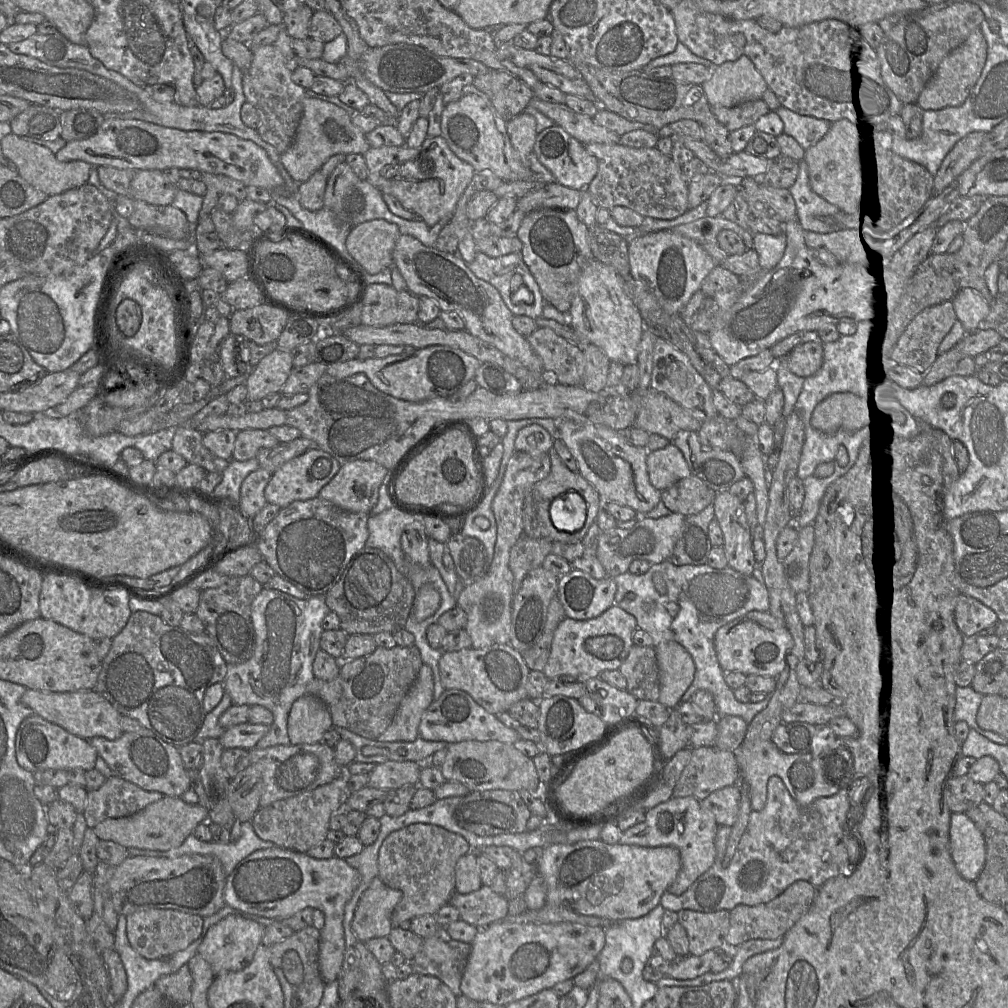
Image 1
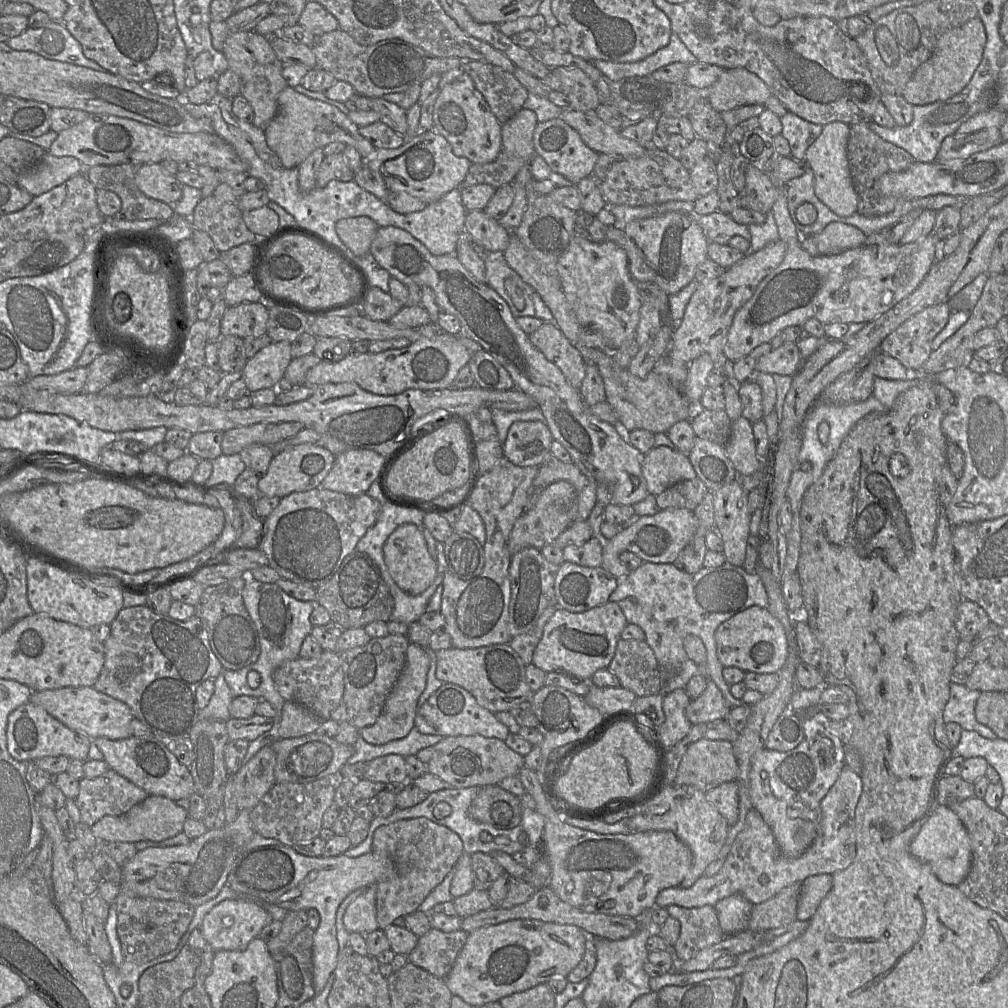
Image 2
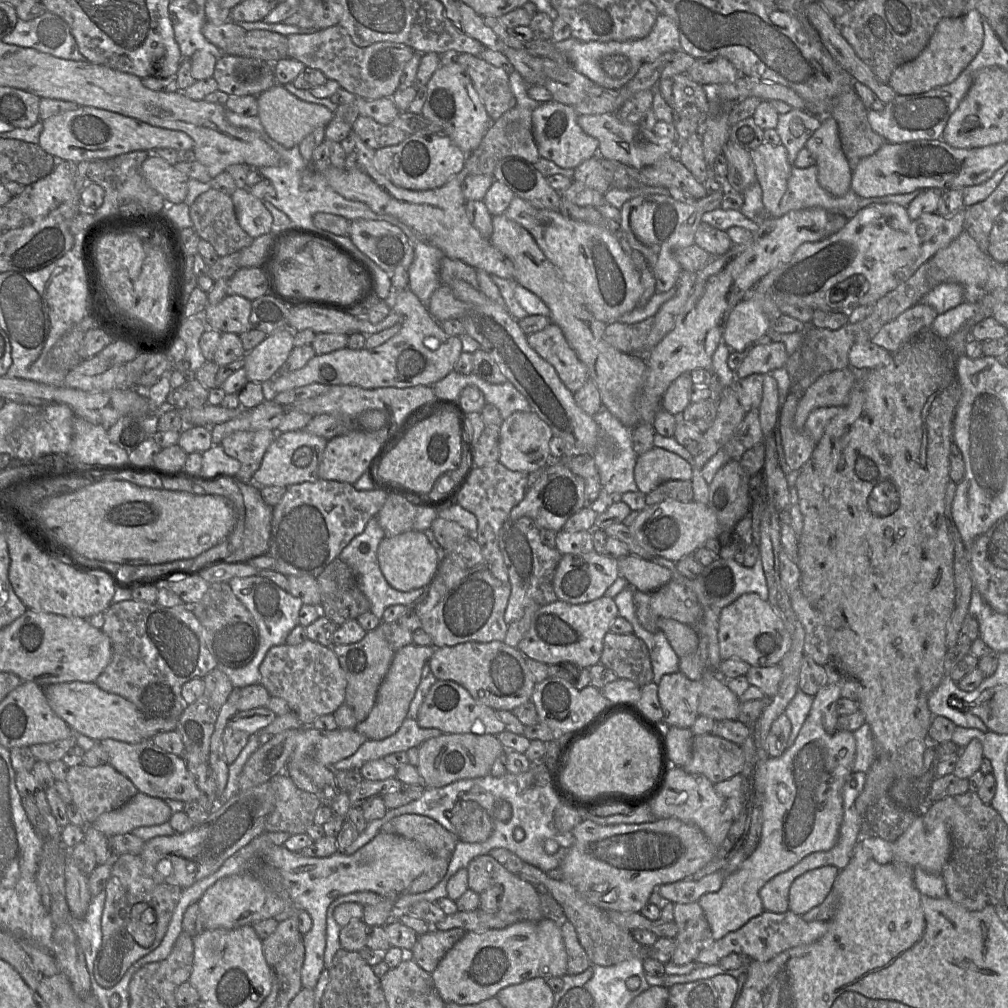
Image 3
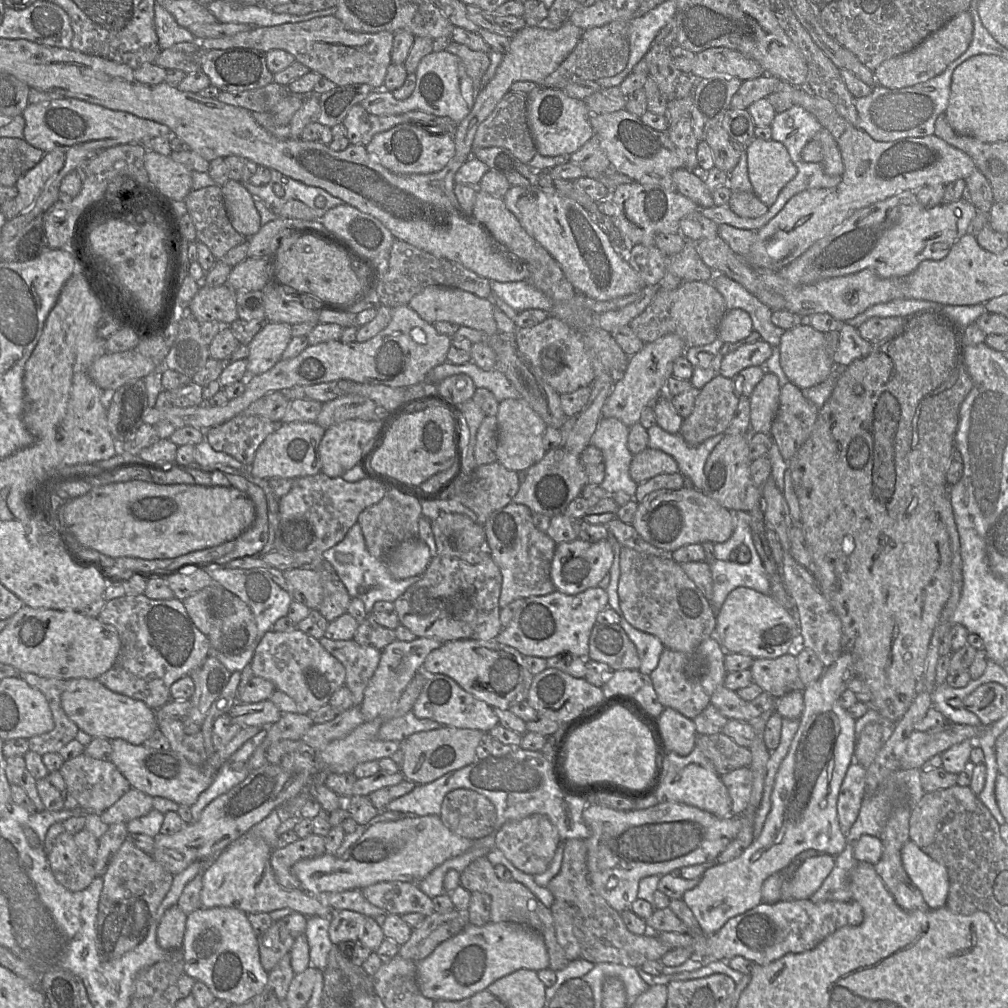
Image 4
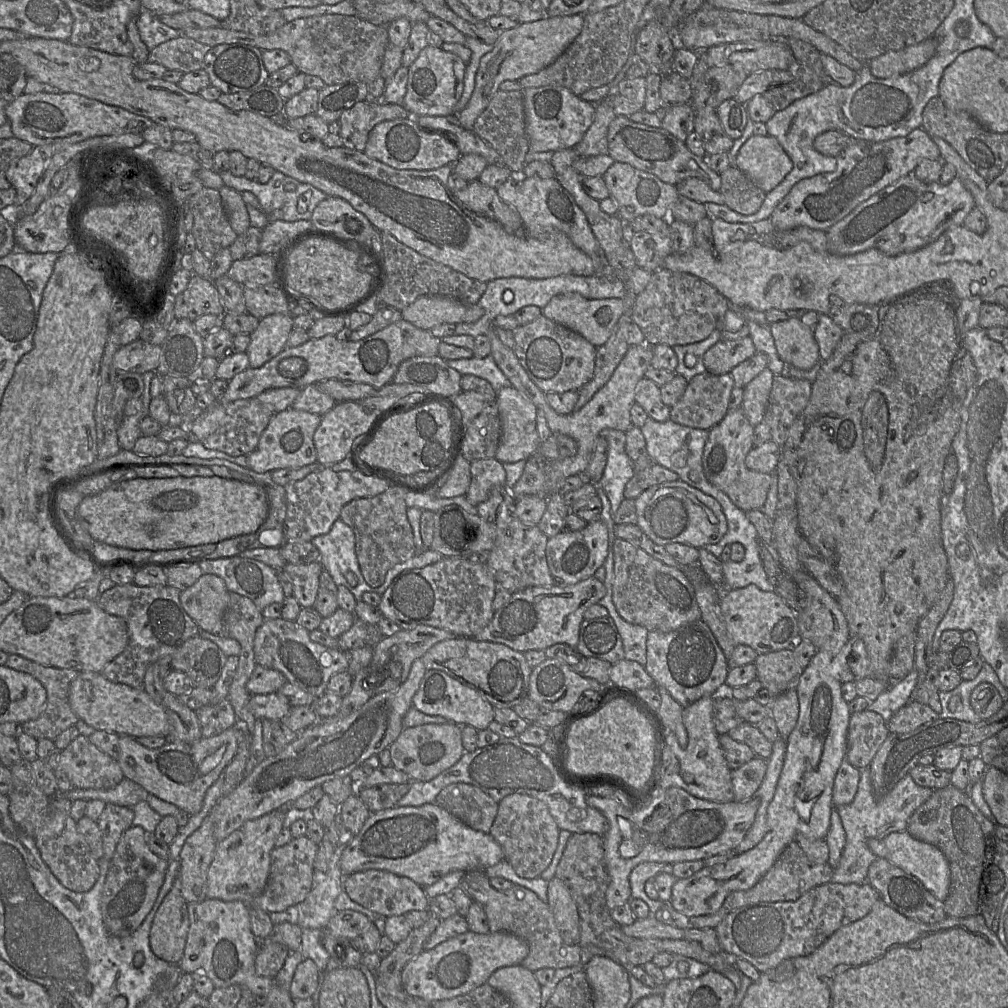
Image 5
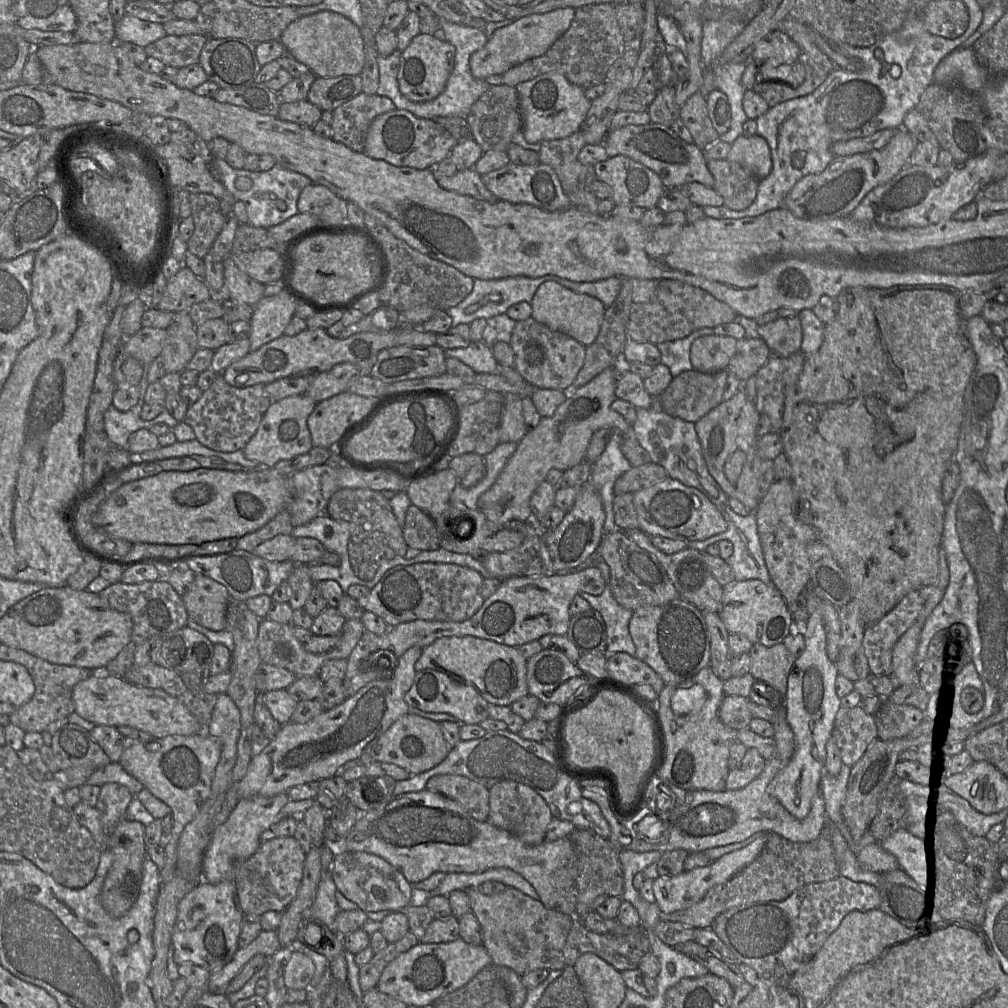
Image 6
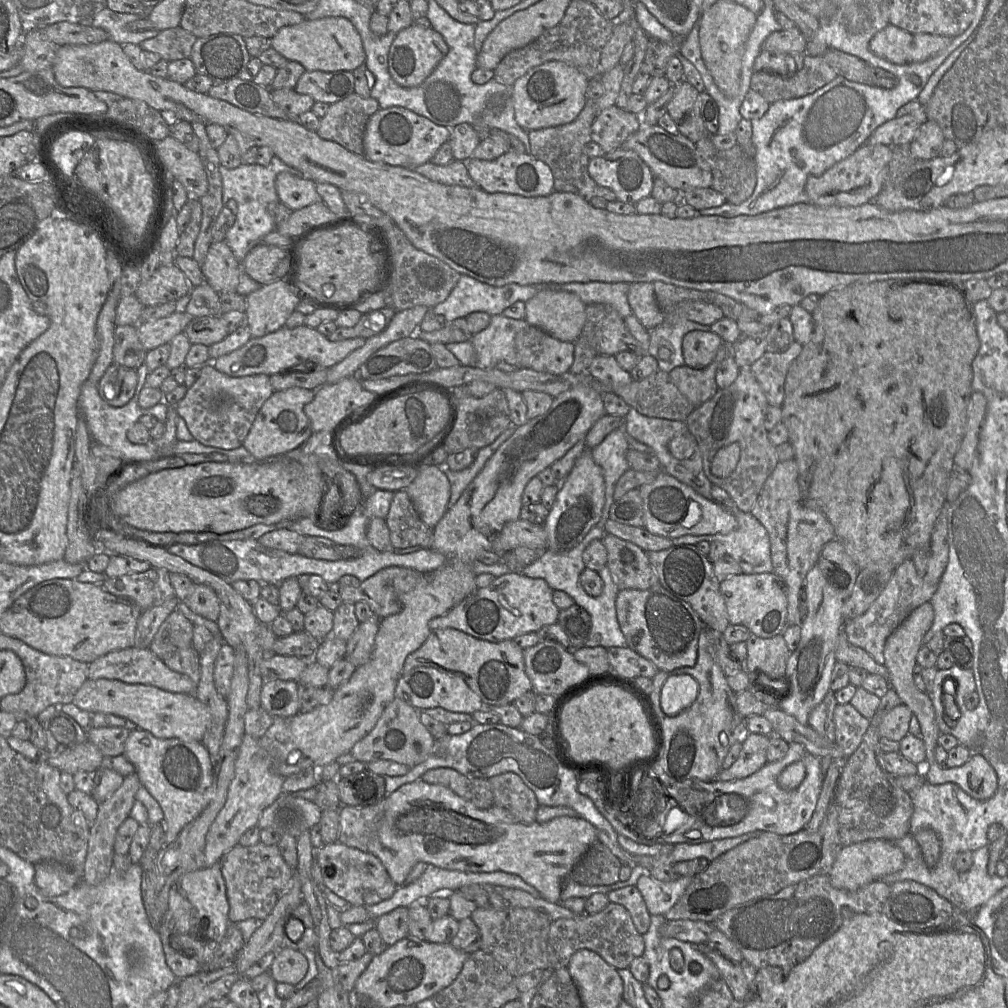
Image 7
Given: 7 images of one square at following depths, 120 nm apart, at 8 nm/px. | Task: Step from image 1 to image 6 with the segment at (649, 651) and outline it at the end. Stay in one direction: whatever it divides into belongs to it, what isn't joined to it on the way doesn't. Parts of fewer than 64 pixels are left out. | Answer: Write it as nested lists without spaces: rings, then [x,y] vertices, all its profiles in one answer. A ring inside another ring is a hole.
[[[594,609],[571,616],[566,636],[583,654],[605,654],[607,636],[604,620]]]

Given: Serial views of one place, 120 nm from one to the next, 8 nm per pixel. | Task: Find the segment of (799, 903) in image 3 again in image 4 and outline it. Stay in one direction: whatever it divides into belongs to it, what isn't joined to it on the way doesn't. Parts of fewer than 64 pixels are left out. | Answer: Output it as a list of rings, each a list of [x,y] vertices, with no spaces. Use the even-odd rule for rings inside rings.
[[[829,854],[805,859],[794,871],[791,879],[783,882],[782,900],[809,899],[822,885],[835,864],[835,857]]]

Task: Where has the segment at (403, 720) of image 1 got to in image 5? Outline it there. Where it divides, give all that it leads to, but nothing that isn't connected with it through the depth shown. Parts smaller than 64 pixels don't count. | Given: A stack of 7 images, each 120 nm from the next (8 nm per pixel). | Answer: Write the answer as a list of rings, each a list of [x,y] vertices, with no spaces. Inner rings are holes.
[[[417,626],[412,630],[400,630],[399,632],[393,634],[392,636],[384,637],[375,647],[373,647],[373,659],[368,667],[368,678],[366,679],[367,687],[369,691],[373,694],[389,692],[396,690],[409,676],[412,663],[421,659],[422,656],[435,644],[455,638],[472,638],[472,637],[459,637],[455,634],[439,629],[432,626]]]

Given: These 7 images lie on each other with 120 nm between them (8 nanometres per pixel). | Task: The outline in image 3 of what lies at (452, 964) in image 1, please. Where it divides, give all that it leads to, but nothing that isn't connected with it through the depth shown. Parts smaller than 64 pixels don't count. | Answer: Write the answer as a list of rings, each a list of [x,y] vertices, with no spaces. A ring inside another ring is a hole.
[[[462,928],[449,930],[430,930],[418,935],[411,950],[402,949],[402,960],[413,959],[423,970],[432,973],[445,954],[464,937],[467,932]]]

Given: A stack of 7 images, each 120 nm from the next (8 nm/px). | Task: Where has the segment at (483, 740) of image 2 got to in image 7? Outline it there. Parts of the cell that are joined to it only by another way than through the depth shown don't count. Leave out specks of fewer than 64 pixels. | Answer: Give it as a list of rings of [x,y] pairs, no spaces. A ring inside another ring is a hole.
[[[395,697],[384,708],[374,728],[351,749],[356,760],[371,763],[378,760],[391,760],[413,768],[433,754],[435,738],[421,723],[415,708]]]

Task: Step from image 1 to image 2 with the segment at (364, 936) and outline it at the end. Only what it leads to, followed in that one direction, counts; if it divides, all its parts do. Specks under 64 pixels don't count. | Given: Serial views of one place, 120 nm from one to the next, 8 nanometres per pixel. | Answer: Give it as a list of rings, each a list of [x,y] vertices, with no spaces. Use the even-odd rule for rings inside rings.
[[[371,884],[346,909],[343,924],[346,930],[363,935],[379,929],[376,917],[377,884]]]

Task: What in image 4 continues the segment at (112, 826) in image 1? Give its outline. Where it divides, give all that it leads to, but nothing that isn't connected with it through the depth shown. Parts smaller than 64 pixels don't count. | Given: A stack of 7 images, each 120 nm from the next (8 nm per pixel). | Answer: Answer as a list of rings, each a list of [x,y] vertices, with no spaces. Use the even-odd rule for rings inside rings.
[[[130,788],[116,803],[100,814],[107,824],[128,823],[133,819],[147,815],[153,809],[153,797]]]

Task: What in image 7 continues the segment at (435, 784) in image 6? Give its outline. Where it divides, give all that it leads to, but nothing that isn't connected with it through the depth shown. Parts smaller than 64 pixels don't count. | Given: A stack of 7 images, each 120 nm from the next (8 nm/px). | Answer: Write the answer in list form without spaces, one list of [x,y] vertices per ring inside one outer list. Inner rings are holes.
[[[451,768],[428,770],[421,778],[426,783],[439,784],[451,789],[480,809],[487,809],[493,805],[493,792],[488,779],[468,777]]]

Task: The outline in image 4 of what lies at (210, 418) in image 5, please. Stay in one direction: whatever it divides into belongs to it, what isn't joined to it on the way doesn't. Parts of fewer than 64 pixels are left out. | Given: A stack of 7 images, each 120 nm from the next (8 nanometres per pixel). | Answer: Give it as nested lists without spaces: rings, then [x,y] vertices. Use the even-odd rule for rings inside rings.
[[[236,415],[206,430],[205,440],[215,451],[251,465],[258,447],[276,429],[277,424],[264,417]]]

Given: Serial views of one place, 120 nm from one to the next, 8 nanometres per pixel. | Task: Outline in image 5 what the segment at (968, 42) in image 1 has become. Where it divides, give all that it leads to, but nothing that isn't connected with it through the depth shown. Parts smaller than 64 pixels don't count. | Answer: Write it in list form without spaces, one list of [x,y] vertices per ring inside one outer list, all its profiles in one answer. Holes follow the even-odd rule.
[[[932,37],[901,50],[886,52],[868,64],[875,77],[890,78],[922,67],[935,55],[937,47],[938,41]]]

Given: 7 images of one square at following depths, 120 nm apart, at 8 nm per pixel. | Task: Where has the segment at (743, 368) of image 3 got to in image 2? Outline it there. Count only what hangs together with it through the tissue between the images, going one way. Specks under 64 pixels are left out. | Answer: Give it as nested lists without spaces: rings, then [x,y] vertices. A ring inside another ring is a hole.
[[[785,342],[778,348],[760,357],[756,363],[756,371],[770,374],[793,376],[800,369],[804,359],[796,342]]]

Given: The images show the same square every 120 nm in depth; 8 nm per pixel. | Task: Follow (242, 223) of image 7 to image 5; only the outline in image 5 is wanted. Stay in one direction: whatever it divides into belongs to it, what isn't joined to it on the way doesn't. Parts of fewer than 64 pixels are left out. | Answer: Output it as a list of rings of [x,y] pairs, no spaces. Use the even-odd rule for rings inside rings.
[[[229,170],[219,173],[224,185],[235,189],[238,192],[248,191],[253,193],[263,212],[268,216],[269,222],[283,220],[292,222],[297,220],[311,220],[316,206],[328,196],[308,183],[302,183],[295,178],[274,170],[270,180],[261,184],[255,179],[247,179],[245,176],[234,176]]]

